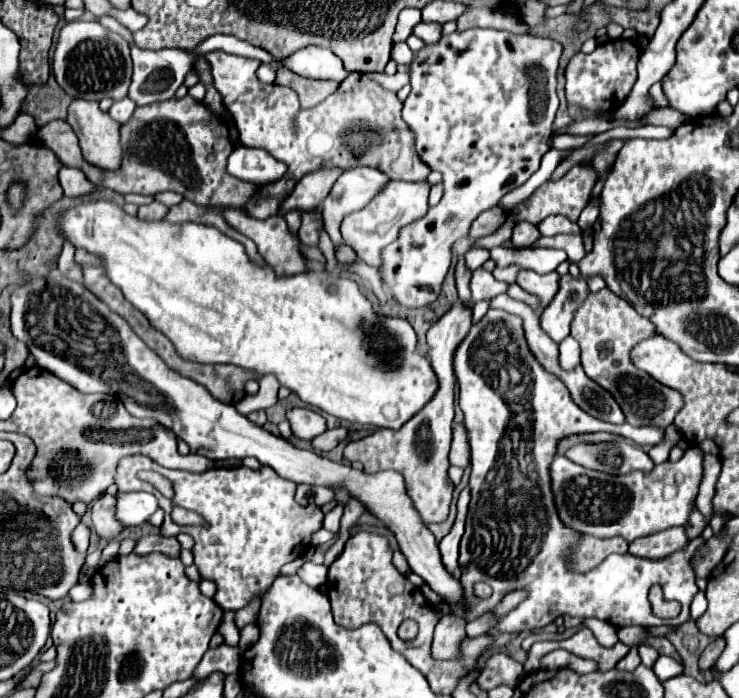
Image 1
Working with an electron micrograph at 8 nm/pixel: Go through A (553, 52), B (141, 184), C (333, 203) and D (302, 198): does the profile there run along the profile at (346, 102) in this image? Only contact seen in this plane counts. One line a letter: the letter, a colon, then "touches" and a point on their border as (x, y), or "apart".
A: touches (414, 138)
B: touches (252, 197)
C: touches (374, 167)
D: touches (302, 177)

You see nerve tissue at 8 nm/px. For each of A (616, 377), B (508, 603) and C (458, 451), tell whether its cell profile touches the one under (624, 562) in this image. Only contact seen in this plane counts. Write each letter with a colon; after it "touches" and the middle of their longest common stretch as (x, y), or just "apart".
A: touches (644, 425)
B: touches (516, 605)
C: touches (468, 442)

